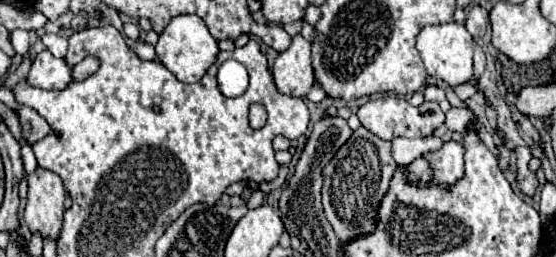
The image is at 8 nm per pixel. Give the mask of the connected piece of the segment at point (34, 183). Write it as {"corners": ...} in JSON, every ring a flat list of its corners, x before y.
{"corners":[[37,169,35,173,27,175,29,181,29,195,27,207,23,213,25,225,31,233,39,233,43,241,59,239,61,225,63,225,63,201,65,201,65,187,53,171]]}

